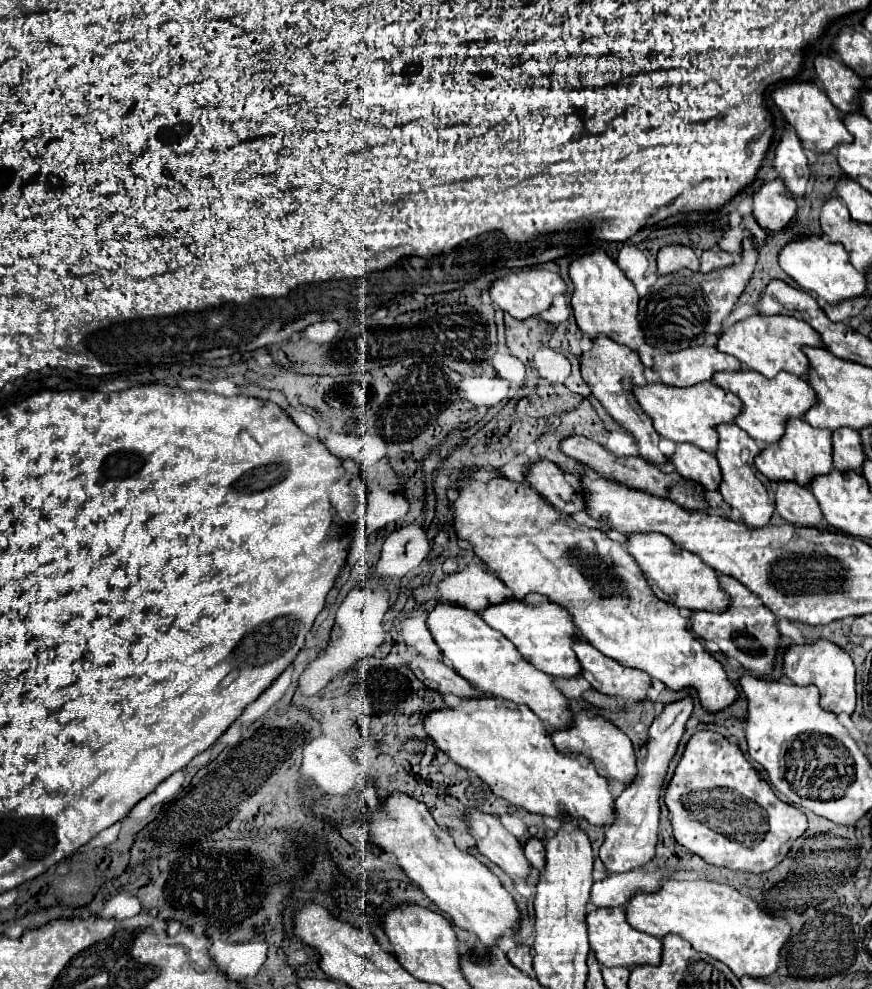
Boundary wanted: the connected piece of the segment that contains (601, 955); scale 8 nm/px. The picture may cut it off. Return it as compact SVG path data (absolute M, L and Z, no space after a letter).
M598 909L588 913L588 935L590 935L590 947L596 953L596 959L604 967L638 967L638 965L660 965L662 957L662 941L656 941L656 937L648 937L646 933L640 933L630 927L626 921L624 909Z

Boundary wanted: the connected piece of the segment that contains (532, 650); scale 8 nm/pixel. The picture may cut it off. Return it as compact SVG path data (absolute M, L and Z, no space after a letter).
M532 595L524 601L510 599L484 609L480 617L492 629L500 631L508 641L512 641L526 659L532 659L532 665L536 665L540 671L564 679L580 675L580 661L572 649L572 643L576 641L576 637L580 637L580 633L576 631L576 625L572 623L568 611L560 605L554 605L548 597Z

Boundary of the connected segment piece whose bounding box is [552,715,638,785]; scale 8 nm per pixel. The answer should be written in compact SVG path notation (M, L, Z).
M576 715L576 729L570 729L564 733L556 731L552 735L552 741L556 745L556 749L560 753L580 753L586 755L598 769L598 773L602 777L608 777L612 781L618 781L622 785L630 785L636 779L636 757L634 757L634 749L630 739L618 729L614 727L610 721L596 717L596 719L586 719L584 715Z

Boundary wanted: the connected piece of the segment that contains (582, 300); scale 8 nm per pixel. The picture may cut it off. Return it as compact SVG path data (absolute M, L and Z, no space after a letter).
M598 249L596 253L584 255L570 265L570 279L574 283L572 309L574 309L574 317L576 317L580 331L590 341L594 341L598 335L604 335L638 353L640 345L646 343L644 331L638 321L640 297L632 281L628 281L628 277L616 265L616 261L612 261L602 249Z

